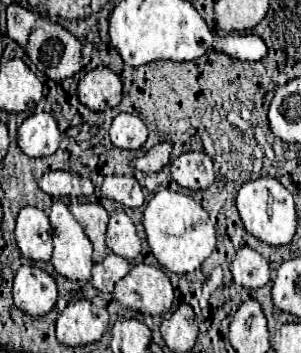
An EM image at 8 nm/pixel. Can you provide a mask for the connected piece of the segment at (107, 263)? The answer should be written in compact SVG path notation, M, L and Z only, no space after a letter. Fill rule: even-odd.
M108 254L100 264L94 264L92 286L104 294L110 294L114 290L114 284L122 280L128 272L130 272L130 262L126 258Z

